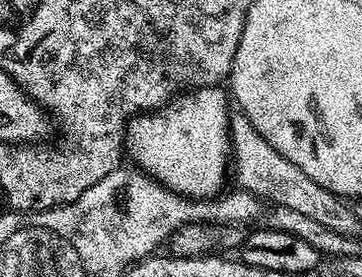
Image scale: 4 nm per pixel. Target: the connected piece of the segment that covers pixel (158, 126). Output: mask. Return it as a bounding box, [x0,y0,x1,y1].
[125,85,232,199]

